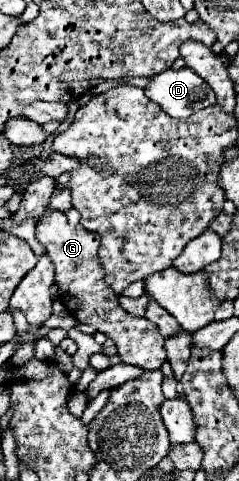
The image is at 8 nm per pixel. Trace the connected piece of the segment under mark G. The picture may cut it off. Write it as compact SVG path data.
M49 211L37 221L37 239L47 249L47 255L55 265L59 299L63 299L69 313L81 323L93 325L97 331L113 339L123 363L137 365L143 369L159 369L165 361L165 341L157 325L153 325L145 317L133 317L117 305L117 295L113 293L113 289L109 289L109 285L105 285L105 271L101 269L97 257L101 245L97 233L89 233L81 225L69 225L65 213L61 211Z

